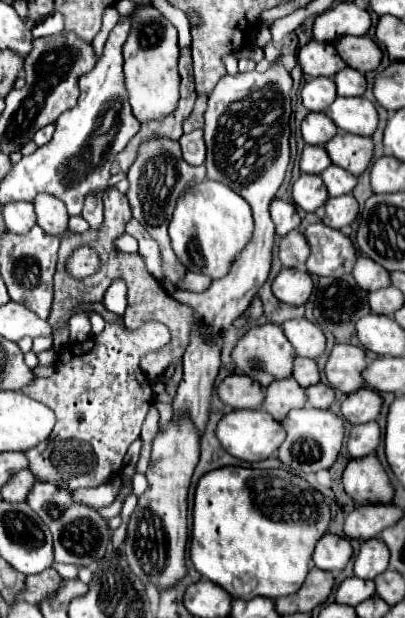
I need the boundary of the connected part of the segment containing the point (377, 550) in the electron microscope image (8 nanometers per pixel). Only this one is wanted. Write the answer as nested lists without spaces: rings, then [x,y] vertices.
[[[367,539],[355,557],[355,575],[361,579],[375,579],[389,565],[387,545],[379,539]]]

